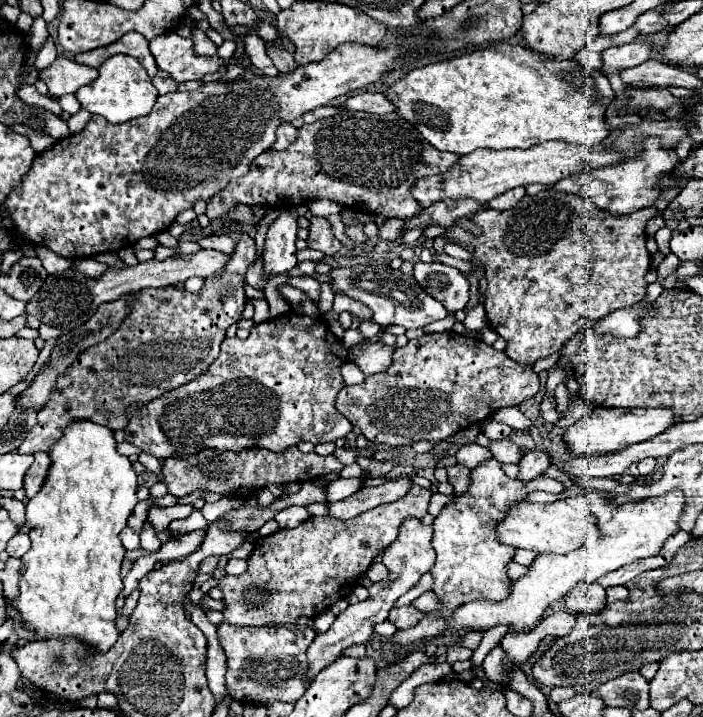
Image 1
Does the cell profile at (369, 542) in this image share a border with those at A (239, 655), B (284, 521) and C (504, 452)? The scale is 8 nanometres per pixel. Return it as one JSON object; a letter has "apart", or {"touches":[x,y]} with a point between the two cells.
{"A":{"touches":[258,626]},"B":{"touches":[295,526]},"C":"apart"}

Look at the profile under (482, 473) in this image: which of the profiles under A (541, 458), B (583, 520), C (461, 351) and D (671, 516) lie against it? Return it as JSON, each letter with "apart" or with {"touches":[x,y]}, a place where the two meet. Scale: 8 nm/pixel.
{"A":{"touches":[530,480]},"B":{"touches":[504,521]},"C":"apart","D":{"touches":[470,602]}}

